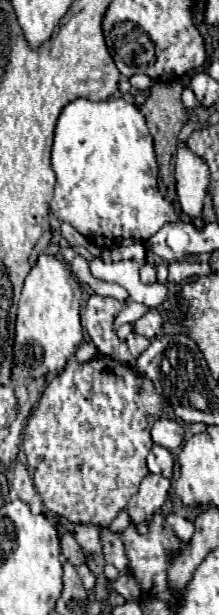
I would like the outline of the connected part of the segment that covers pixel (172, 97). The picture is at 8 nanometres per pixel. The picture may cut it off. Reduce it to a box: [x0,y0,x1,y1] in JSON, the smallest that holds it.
[140,82,188,202]

